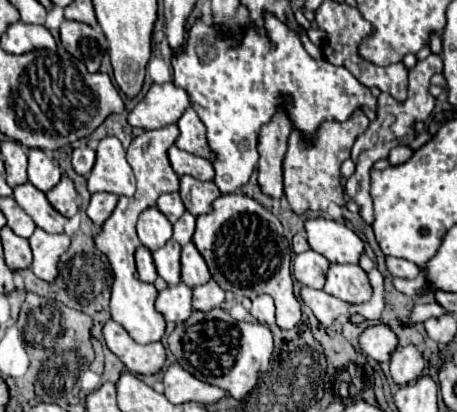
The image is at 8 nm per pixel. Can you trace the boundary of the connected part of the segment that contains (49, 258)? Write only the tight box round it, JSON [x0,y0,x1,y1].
[29,228,69,282]

